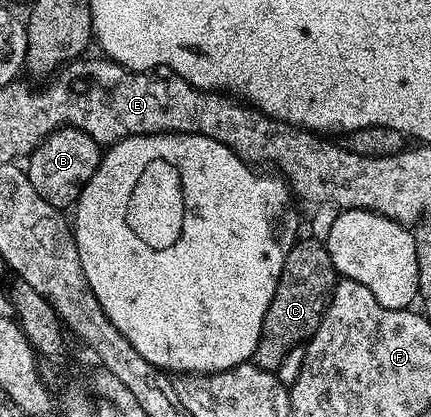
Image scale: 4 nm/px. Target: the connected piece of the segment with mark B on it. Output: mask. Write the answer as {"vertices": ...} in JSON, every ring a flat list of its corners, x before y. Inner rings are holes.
{"vertices":[[67,125,59,127,42,141,28,156,27,163,30,164,25,164,24,170,32,181,32,189,36,189,36,193,40,193,40,197,44,197,48,205,70,209,82,196,84,185,92,177,92,173,96,173,103,154,103,148,96,141,92,141,85,131]]}

